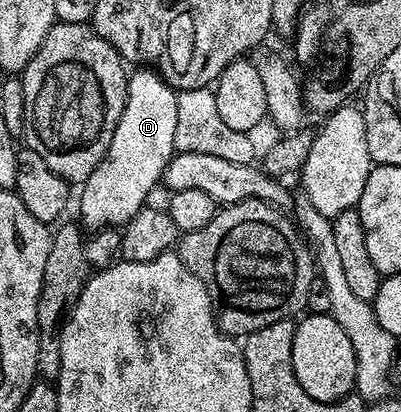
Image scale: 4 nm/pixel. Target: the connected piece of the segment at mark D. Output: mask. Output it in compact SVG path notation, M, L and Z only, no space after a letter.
M137 69L137 72L132 72L129 75L129 84L127 85L127 97L125 98L125 108L119 117L119 125L115 125L115 137L111 137L111 145L107 149L107 153L103 157L103 161L99 161L99 165L95 165L95 173L91 173L91 177L87 177L85 183L80 184L79 191L81 191L81 219L80 222L89 229L100 229L102 227L116 227L118 229L124 228L125 224L131 221L131 217L135 217L135 213L139 213L142 207L150 202L149 194L156 189L157 183L162 182L165 166L172 161L175 148L173 142L175 141L175 120L179 118L179 109L177 108L177 92L173 88L168 87L164 81L161 80L160 75L152 69Z

